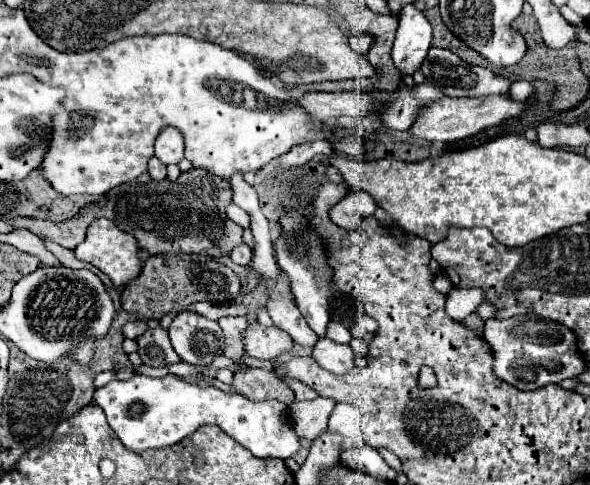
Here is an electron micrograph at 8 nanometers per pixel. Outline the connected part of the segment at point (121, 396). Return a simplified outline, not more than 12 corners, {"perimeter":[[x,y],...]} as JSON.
{"perimeter":[[172,373],[96,389],[132,453],[218,425],[258,459],[300,437],[276,399]]}

